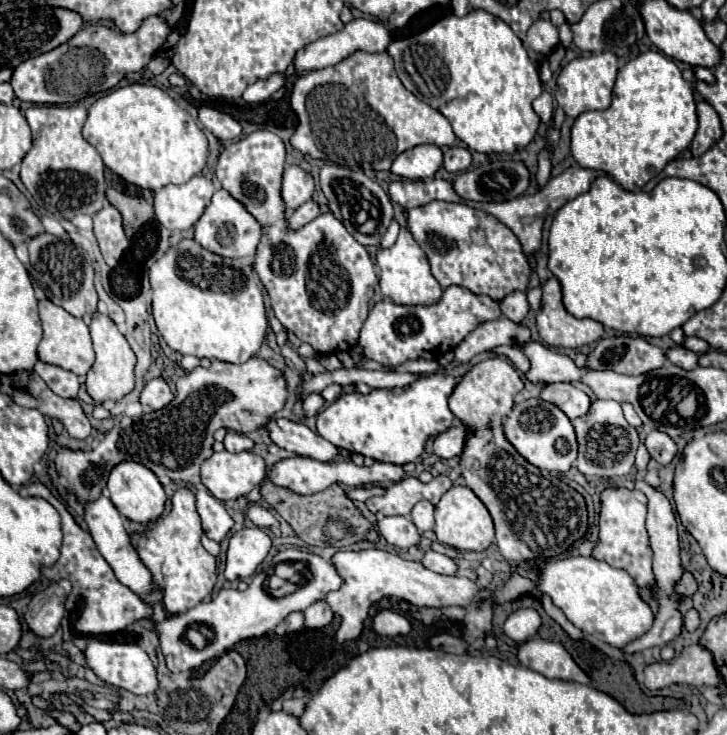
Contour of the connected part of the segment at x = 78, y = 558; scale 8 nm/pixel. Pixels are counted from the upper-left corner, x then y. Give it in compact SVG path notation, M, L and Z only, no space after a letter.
M33 481L29 485L19 487L19 493L23 497L43 497L61 513L61 519L63 519L61 559L51 569L45 569L45 575L51 577L53 581L59 581L59 579L71 581L73 591L69 593L69 597L65 601L65 609L71 615L73 627L79 633L83 633L83 635L117 633L117 631L123 631L125 627L129 627L131 623L135 623L139 619L149 621L153 617L153 607L149 603L143 603L143 599L139 599L129 587L123 587L123 583L119 583L119 579L111 571L111 565L99 555L95 541L91 539L89 531L85 531L77 525L77 521L65 509L65 505L41 481Z

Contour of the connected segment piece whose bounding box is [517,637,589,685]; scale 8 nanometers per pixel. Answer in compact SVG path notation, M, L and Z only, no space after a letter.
M531 639L519 645L517 659L521 665L549 677L549 679L575 679L579 683L589 685L589 677L579 669L573 657L565 651L561 643L545 641L545 639Z

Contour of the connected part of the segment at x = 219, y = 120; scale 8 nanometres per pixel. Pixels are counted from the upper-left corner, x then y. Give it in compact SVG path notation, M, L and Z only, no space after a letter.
M207 105L199 107L197 117L199 117L201 127L211 131L221 141L231 141L231 139L237 139L241 135L241 125L231 115L221 113L213 107L207 107Z

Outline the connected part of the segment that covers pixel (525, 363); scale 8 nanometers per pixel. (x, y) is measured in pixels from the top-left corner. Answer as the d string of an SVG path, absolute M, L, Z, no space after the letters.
M499 347L499 349L495 349L495 353L497 353L497 355L503 355L503 357L509 357L509 359L513 361L513 365L515 365L521 373L527 373L527 369L529 369L529 359L527 359L527 355L525 355L519 347Z

